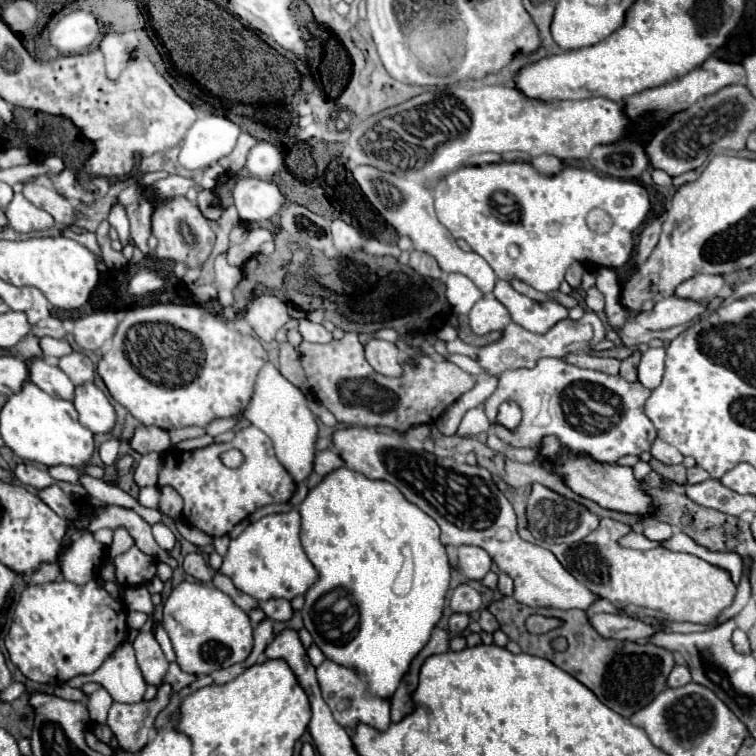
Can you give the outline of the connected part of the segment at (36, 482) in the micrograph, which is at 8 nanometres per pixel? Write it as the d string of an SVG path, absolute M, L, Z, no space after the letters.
M17 464L17 468L13 470L13 474L15 474L15 478L21 484L25 484L29 488L35 488L35 490L51 486L55 482L43 468L33 466L33 464Z

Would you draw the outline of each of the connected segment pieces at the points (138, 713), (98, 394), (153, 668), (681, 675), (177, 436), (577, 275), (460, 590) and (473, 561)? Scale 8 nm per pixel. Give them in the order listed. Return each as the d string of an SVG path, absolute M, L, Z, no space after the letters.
M163 682L157 688L157 696L149 702L147 700L137 704L113 702L107 724L113 730L123 750L139 752L147 744L147 734L153 728L157 714L169 704L169 698L171 698L171 686Z
M93 382L75 388L73 404L79 412L81 424L87 426L93 434L107 434L115 426L115 410L107 396Z
M147 620L147 624L139 630L139 634L133 642L133 648L135 648L135 654L137 654L137 664L139 664L145 680L147 680L147 684L159 686L165 678L169 664L163 656L159 642L155 640L153 620Z
M675 666L667 678L669 688L679 688L679 686L685 686L687 682L691 682L691 674L687 666Z
M185 426L185 428L179 428L179 430L171 430L169 436L171 436L171 444L175 446L177 442L181 440L187 440L187 438L195 438L195 436L203 436L205 434L205 428L199 428L199 426Z
M575 262L575 264L567 270L567 274L565 274L565 280L569 282L569 286L571 286L579 296L585 294L583 288L581 288L581 276L583 276L583 264L579 264L579 262Z
M461 584L453 590L449 606L453 612L465 612L465 614L475 612L481 608L481 594L477 590L473 590L471 586Z
M459 546L459 568L469 580L481 580L491 568L491 556L479 546Z

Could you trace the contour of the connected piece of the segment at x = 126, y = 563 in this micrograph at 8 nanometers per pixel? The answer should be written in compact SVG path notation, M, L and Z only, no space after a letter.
M131 548L115 558L117 582L121 586L141 586L155 578L157 560L143 554L139 548Z

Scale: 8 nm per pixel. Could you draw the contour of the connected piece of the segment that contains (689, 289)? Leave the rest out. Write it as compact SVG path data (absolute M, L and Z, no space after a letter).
M699 274L699 276L693 276L693 278L685 280L683 284L679 284L679 288L675 290L675 296L687 298L687 300L711 302L713 298L719 296L719 292L723 290L723 286L725 286L723 276Z

